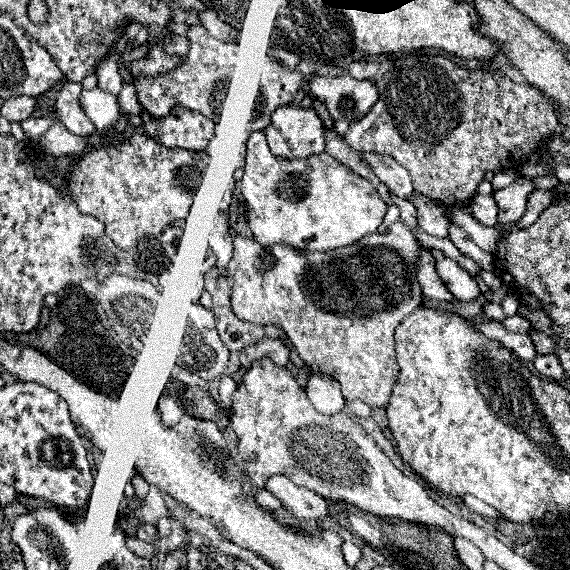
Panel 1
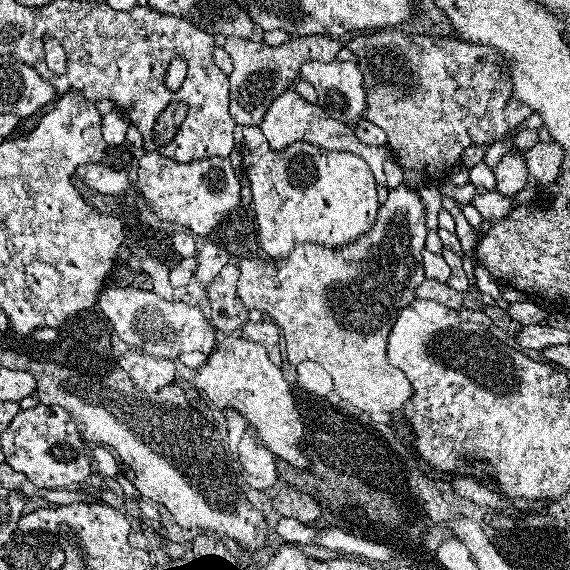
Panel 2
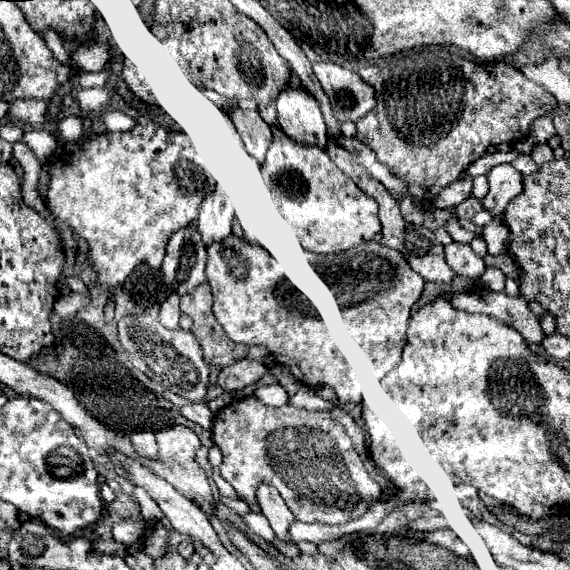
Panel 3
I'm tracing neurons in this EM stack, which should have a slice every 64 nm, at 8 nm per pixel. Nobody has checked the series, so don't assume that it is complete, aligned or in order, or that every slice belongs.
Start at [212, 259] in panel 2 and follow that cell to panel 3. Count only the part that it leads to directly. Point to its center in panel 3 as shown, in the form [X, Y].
[215, 217]

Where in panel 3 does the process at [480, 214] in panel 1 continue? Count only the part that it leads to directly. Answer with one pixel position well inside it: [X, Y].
[481, 185]

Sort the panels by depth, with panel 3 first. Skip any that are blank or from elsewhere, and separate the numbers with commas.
3, 1, 2

